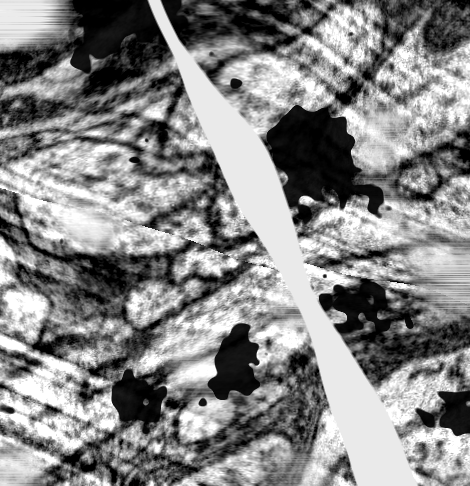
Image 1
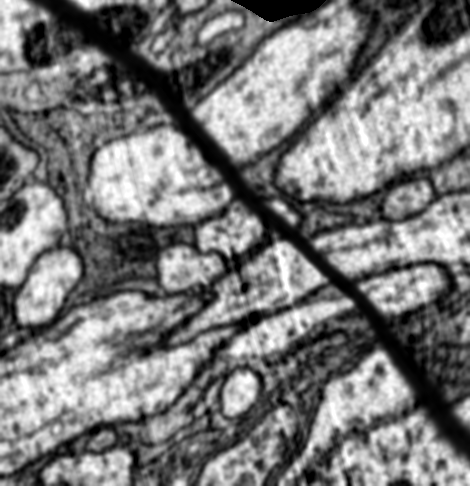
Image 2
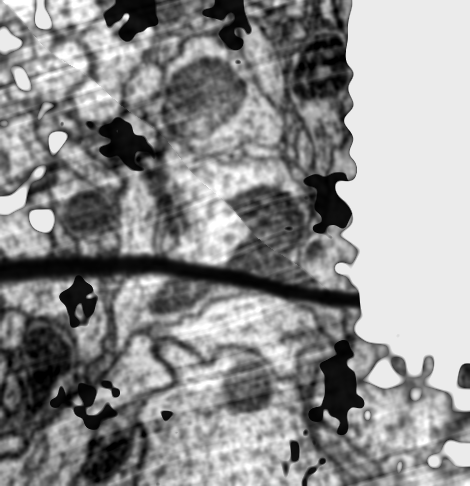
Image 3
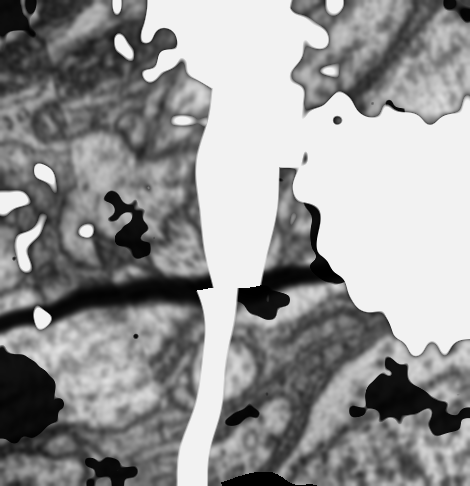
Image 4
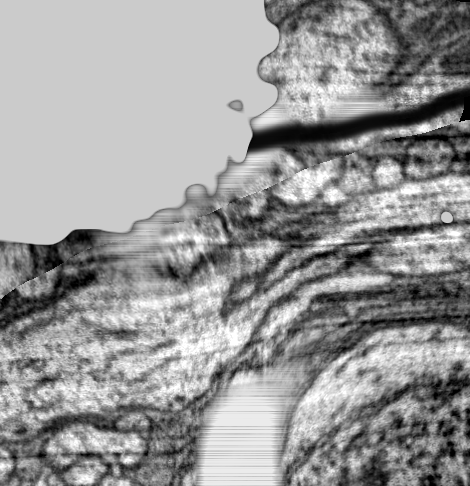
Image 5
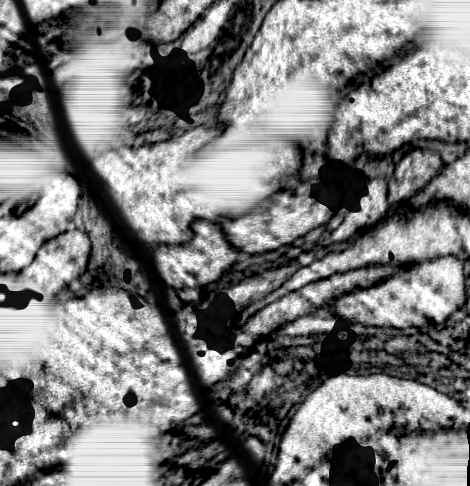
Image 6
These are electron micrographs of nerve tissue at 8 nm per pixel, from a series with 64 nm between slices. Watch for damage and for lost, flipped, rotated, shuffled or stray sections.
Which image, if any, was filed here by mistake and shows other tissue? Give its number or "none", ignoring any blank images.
3

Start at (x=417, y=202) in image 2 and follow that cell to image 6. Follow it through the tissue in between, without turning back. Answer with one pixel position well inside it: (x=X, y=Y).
(x=416, y=168)

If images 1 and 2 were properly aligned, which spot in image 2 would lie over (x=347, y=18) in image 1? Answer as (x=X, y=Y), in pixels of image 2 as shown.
(x=288, y=50)

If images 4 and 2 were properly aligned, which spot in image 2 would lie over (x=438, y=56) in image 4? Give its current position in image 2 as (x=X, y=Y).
(x=411, y=70)

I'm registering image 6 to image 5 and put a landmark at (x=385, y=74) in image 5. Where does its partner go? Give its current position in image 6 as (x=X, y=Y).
(x=402, y=36)

